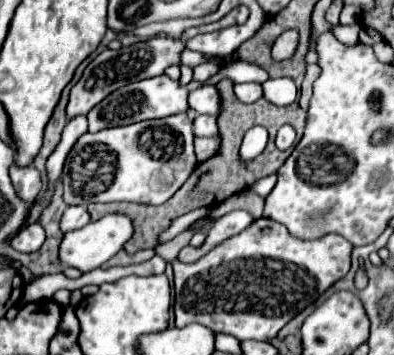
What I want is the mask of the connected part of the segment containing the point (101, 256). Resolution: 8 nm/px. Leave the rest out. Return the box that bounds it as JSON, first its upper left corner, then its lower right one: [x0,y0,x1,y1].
[60,214,134,272]

